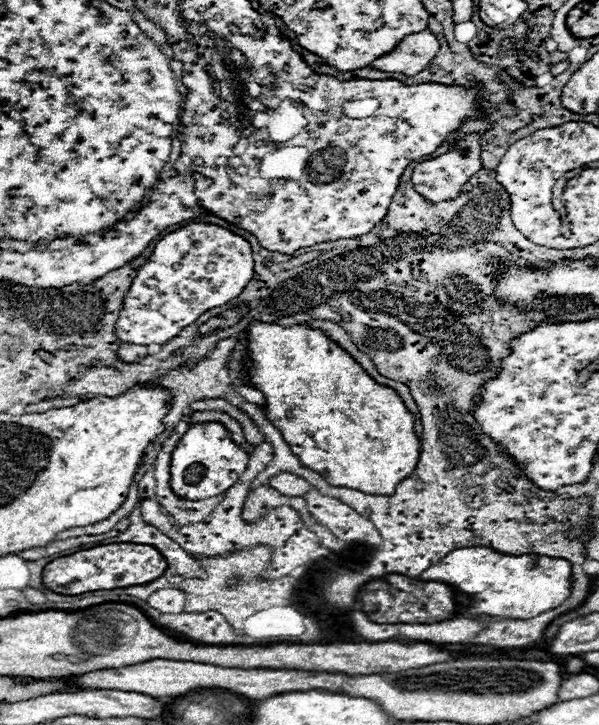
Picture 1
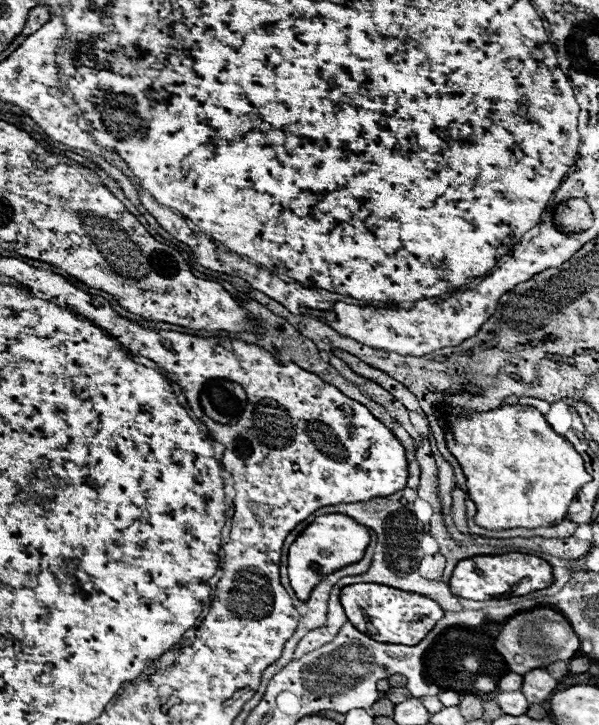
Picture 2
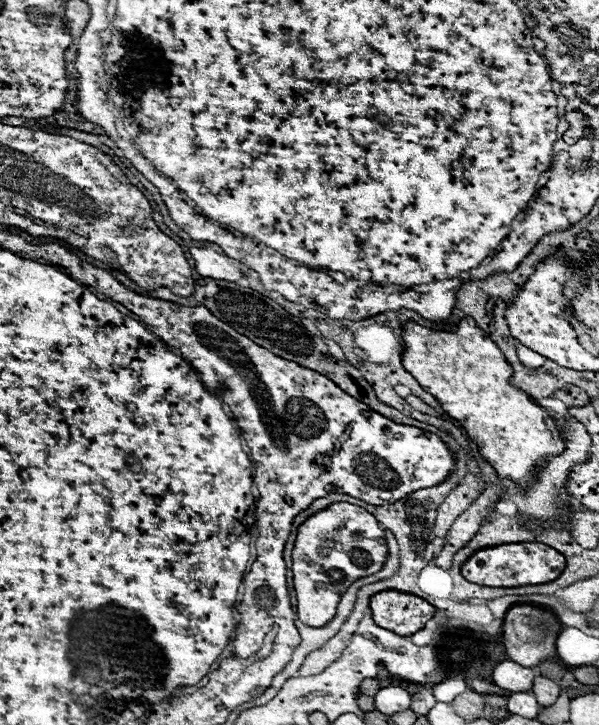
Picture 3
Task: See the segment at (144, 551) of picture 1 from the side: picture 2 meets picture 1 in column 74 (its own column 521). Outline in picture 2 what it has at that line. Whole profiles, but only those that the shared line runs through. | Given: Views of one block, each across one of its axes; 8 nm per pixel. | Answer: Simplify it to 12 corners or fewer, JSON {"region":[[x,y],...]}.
{"region":[[520,552],[460,560],[470,600],[552,584],[550,564]]}

